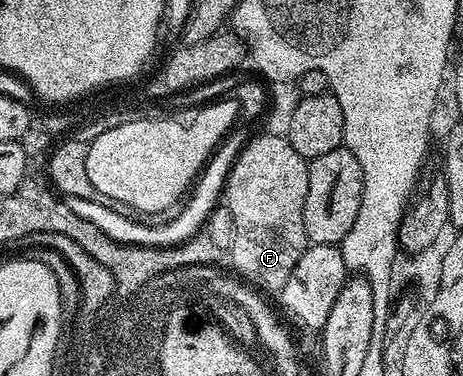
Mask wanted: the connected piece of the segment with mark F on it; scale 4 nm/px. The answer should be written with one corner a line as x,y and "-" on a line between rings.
261,132
258,138
250,137
242,148
241,154
230,168
225,179
223,206
229,209
229,218
233,221
233,243
228,243
227,254
233,257
232,269
250,287
258,291
273,290
280,292
287,284
287,276
299,264
299,256
311,244
307,228
303,228
303,204
307,200
307,180
309,179
309,162
290,144
288,137

